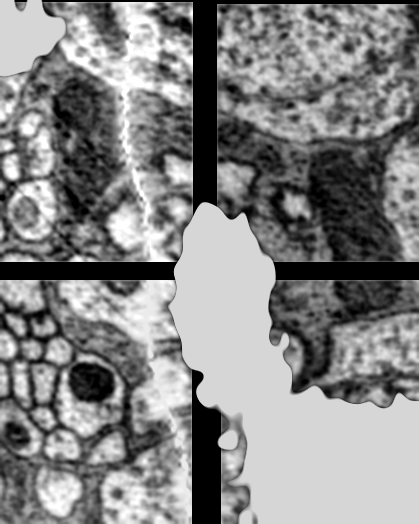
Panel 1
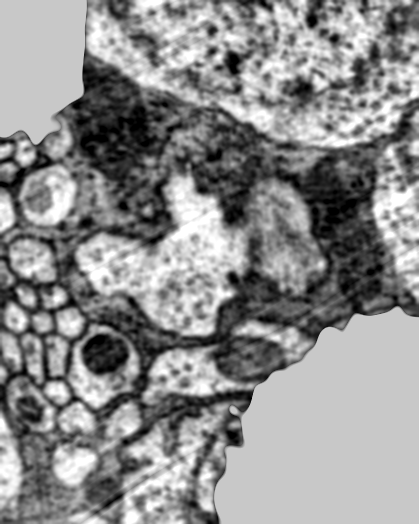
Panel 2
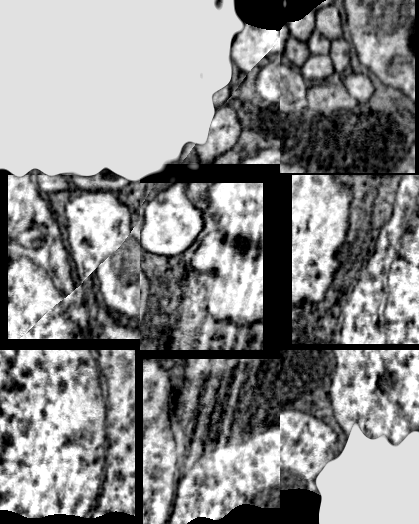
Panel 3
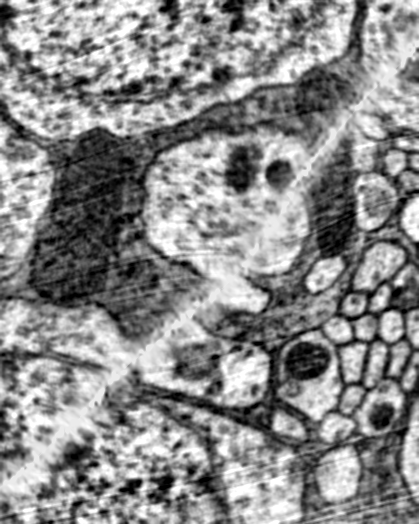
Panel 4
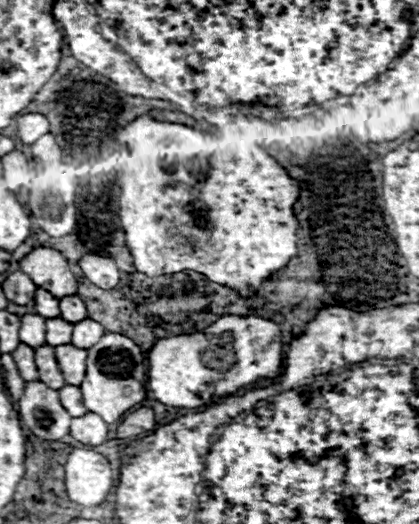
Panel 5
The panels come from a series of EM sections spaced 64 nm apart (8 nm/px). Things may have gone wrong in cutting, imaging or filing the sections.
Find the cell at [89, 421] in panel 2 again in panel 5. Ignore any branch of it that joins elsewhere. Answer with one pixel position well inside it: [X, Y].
[91, 430]

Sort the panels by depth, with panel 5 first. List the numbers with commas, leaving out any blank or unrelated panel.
5, 4, 3, 1, 2

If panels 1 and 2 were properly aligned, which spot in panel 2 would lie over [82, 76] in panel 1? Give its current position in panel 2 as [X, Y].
[98, 66]

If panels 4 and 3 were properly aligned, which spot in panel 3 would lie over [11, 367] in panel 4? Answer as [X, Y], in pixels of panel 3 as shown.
[94, 440]

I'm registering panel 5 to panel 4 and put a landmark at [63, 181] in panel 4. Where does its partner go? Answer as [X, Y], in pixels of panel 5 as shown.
[371, 187]

